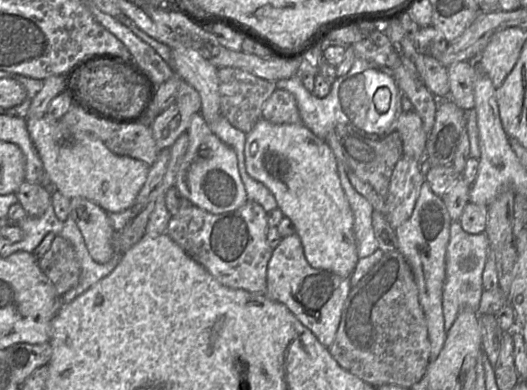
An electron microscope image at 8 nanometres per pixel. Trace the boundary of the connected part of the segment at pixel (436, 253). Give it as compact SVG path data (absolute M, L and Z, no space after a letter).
M425 181L419 191L410 217L394 229L397 237L397 251L409 264L418 288L418 297L427 322L430 341L430 362L440 354L446 339L442 312L442 291L446 277L446 249L450 237L452 219L441 198L431 190Z

